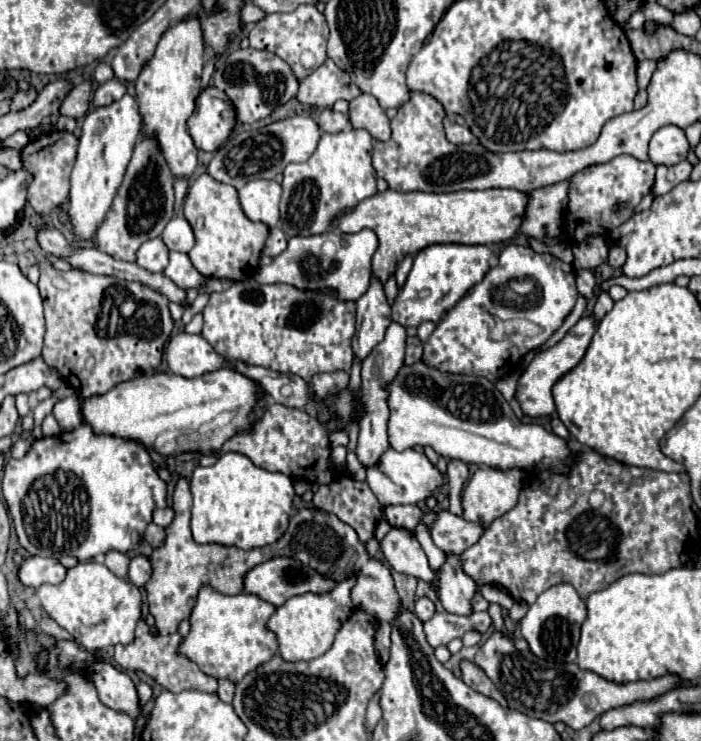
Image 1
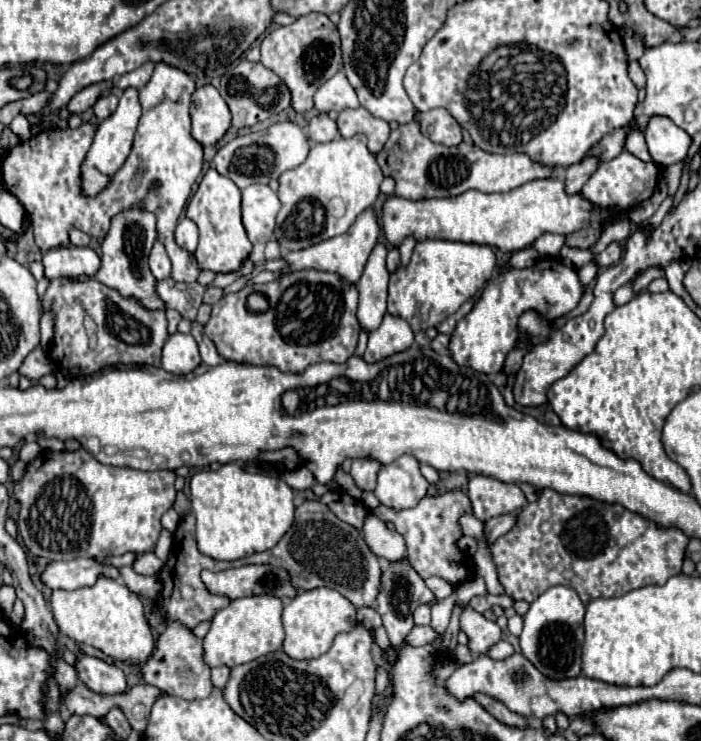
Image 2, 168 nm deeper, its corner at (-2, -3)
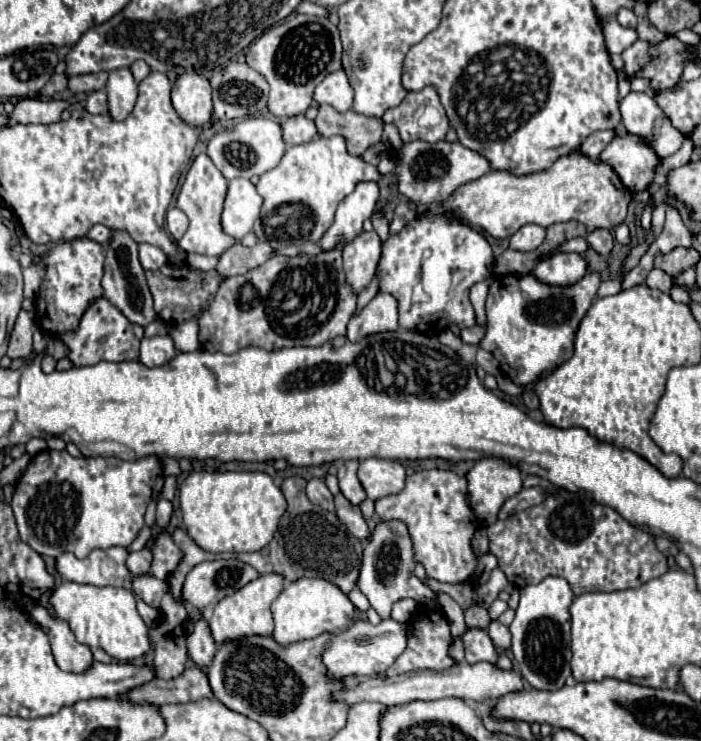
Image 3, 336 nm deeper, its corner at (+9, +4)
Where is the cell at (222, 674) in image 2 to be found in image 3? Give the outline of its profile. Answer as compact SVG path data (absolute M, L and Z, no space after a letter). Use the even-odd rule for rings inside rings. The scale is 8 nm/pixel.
M188 622L186 626L186 642L188 642L188 652L190 658L196 662L198 668L206 668L212 662L212 656L216 654L216 642L210 636L208 622Z

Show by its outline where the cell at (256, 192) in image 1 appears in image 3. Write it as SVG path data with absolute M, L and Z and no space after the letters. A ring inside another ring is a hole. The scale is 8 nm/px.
M236 178L228 184L228 196L222 212L222 228L226 234L242 240L252 232L254 222L260 216L264 200L256 192L256 186L246 178Z

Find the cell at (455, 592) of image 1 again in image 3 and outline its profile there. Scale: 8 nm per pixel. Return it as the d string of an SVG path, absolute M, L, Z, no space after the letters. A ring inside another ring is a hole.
M466 628L466 632L462 634L462 642L464 642L464 650L466 650L466 662L468 664L476 664L476 662L496 662L498 652L488 636L486 630L482 628Z

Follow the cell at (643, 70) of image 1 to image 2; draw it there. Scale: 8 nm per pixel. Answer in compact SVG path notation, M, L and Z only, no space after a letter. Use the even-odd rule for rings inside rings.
M637 61L629 63L629 77L631 77L631 81L635 83L637 89L643 89L643 87L645 87L645 73L643 73L643 69L639 67Z

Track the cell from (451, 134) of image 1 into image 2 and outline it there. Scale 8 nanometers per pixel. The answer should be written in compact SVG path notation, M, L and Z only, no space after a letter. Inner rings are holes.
M443 107L431 109L427 113L417 113L415 119L421 123L421 133L429 137L433 143L441 143L445 147L459 145L463 141L461 137L461 125L451 117L451 113Z

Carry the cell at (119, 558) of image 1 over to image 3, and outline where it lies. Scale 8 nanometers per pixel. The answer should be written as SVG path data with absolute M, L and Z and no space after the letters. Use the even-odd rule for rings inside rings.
M142 574L142 576L132 578L134 594L140 596L146 604L150 604L150 606L154 606L158 610L160 610L160 600L164 596L164 588L166 588L166 582L158 580L152 574Z

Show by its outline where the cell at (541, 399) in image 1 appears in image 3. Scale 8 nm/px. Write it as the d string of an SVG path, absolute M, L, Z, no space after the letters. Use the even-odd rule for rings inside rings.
M590 272L580 282L572 286L546 286L538 282L534 276L500 276L492 282L488 300L486 300L486 316L488 316L488 330L484 340L480 342L480 348L490 350L494 358L500 362L502 372L518 386L526 386L536 382L542 372L550 368L558 368L564 364L572 352L574 352L574 334L584 318L590 304L596 300L600 286L600 274Z

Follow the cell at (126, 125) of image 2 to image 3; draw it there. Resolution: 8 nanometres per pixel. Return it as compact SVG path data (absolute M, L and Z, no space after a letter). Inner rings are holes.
M128 68L112 70L106 82L108 92L108 114L112 120L124 120L136 104L136 82Z

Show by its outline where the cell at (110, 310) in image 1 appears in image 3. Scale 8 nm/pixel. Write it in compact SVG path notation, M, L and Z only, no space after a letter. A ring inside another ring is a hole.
M100 296L86 308L76 330L60 332L58 338L68 346L68 350L70 350L68 358L72 360L74 366L90 366L100 360L110 360L110 362L138 360L140 342L144 338L144 328L140 328L138 324L132 324L110 300Z

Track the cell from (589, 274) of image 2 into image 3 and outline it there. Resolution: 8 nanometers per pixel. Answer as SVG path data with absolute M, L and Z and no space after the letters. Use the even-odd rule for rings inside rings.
M572 152L558 158L550 168L542 172L516 176L512 172L492 170L482 178L460 186L448 200L416 204L416 214L446 216L448 220L460 220L470 228L480 228L494 238L510 238L526 224L548 228L556 222L576 220L582 222L588 232L596 228L618 226L626 218L630 200L632 194L606 164L592 162L580 152Z

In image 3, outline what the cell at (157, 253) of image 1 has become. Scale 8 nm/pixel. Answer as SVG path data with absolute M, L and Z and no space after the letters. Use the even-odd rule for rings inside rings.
M140 244L140 262L144 270L158 270L168 262L168 258L160 248L152 244Z

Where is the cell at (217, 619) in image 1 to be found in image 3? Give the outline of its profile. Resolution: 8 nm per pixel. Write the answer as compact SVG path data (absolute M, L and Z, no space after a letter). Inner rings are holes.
M262 574L260 578L252 580L244 588L236 590L232 596L226 596L224 600L220 600L214 606L212 616L208 618L208 626L210 626L210 632L212 632L212 638L216 640L216 644L224 644L228 640L238 640L244 636L270 636L272 628L274 628L270 604L282 592L282 586L284 586L282 576Z

